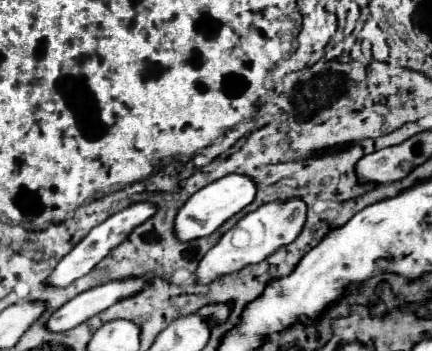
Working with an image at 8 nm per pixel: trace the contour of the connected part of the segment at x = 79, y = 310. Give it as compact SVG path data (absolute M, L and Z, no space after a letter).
M136 277L136 279L112 281L112 283L106 283L106 285L88 289L88 291L80 293L78 299L70 299L66 305L56 309L46 319L46 327L50 331L68 331L68 329L80 325L82 321L94 317L96 313L108 309L116 301L142 291L144 287L148 287L148 283Z

